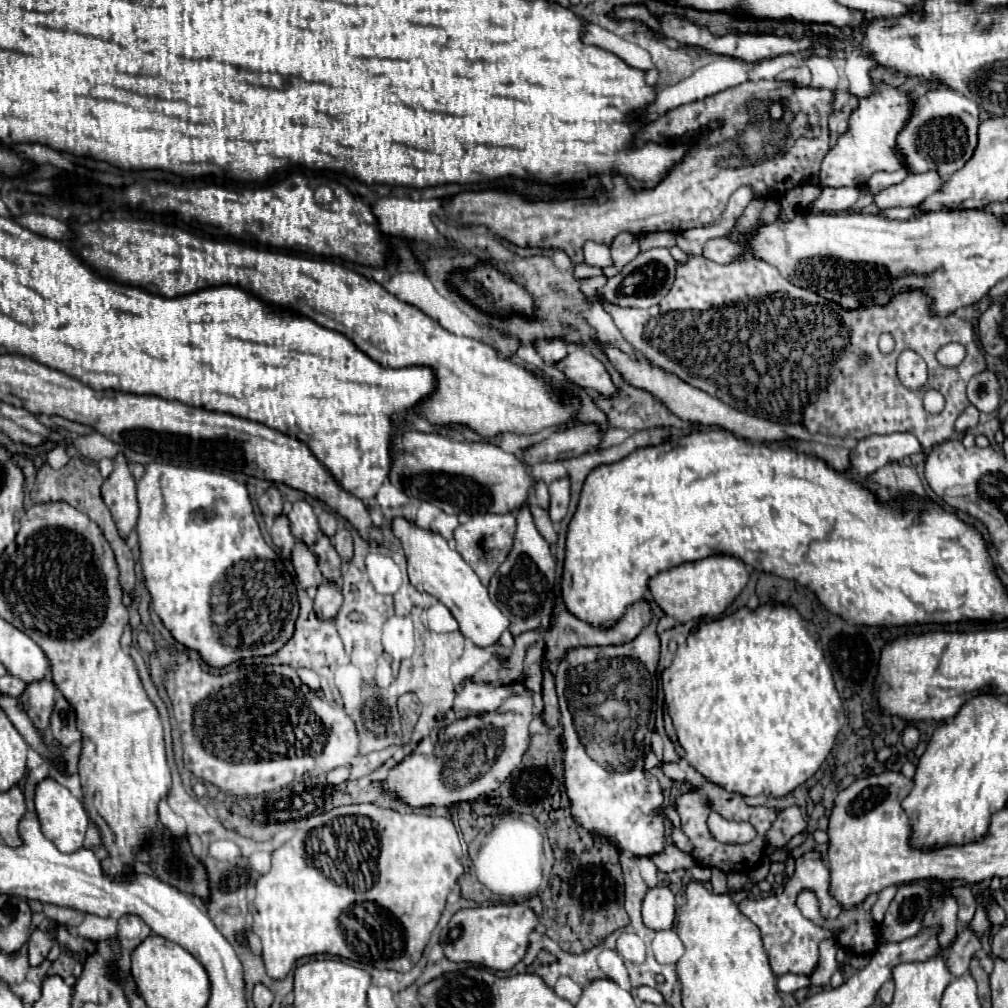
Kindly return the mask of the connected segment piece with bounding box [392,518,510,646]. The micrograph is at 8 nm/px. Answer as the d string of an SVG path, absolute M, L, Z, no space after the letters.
M394 518L392 532L402 542L402 548L408 560L410 584L418 592L428 592L436 600L440 600L456 618L460 632L466 638L470 638L474 644L478 646L496 644L500 634L508 628L510 622L500 612L500 608L494 606L494 602L488 596L486 586L482 586L476 572L466 564L466 560L456 550L450 550L448 542L438 532L424 530L406 518Z

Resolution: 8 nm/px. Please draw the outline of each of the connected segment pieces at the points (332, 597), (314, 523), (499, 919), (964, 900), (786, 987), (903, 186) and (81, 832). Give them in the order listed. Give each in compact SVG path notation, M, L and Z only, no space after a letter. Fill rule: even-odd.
M324 582L314 596L314 612L318 614L320 620L334 620L340 606L342 606L340 588L330 586L330 582Z
M298 500L294 502L292 512L288 514L290 520L290 528L292 528L292 536L298 542L304 542L306 546L314 546L314 542L320 538L320 526L318 526L318 518L314 516L312 506L306 500Z
M490 904L466 908L452 916L448 928L440 934L440 944L446 958L452 962L472 962L492 970L510 970L526 956L530 934L538 924L540 918L526 904Z
M952 886L948 888L948 894L958 900L960 906L960 920L970 920L974 916L974 894L970 892L968 886Z
M784 974L778 978L778 990L794 994L800 988L810 988L810 978L808 976L798 976L798 974Z
M934 172L926 174L912 174L904 182L884 188L874 194L874 204L878 208L892 208L892 206L918 206L926 196L940 190L942 178Z
M46 778L44 782L38 784L34 802L36 802L38 818L42 822L42 832L46 834L46 838L50 838L56 844L60 852L76 852L84 848L84 838L86 838L86 830L90 822L82 802L76 796L72 796L66 786L62 786L54 778Z

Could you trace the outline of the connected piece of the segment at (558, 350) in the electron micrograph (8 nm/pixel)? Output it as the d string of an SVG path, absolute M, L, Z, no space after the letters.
M538 340L536 348L538 348L538 352L544 356L544 360L548 364L554 364L554 362L562 360L568 354L568 344L564 340L550 340L550 342Z

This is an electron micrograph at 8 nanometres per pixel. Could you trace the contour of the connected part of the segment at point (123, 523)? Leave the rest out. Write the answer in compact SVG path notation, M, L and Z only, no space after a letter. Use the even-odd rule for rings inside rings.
M122 454L114 458L114 472L102 484L102 500L112 512L116 528L122 538L136 528L138 504L136 504L136 484L132 480L128 462Z

